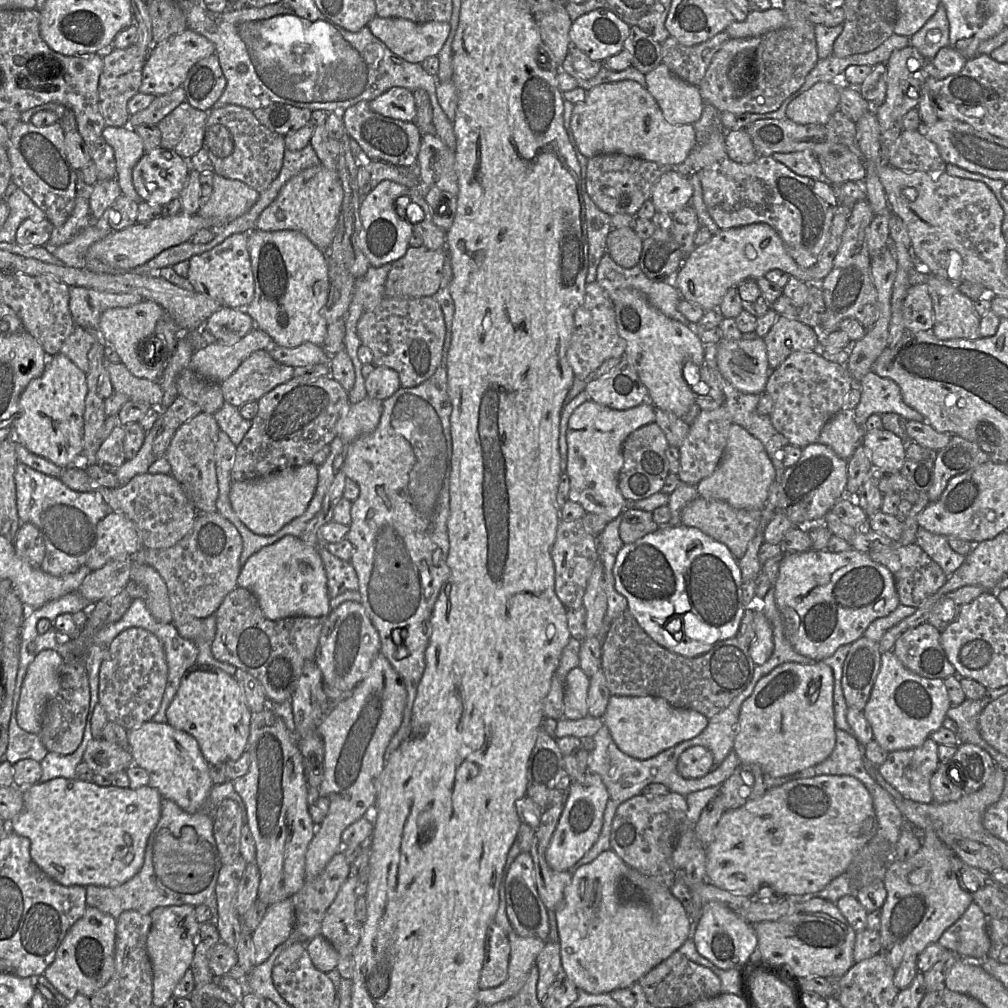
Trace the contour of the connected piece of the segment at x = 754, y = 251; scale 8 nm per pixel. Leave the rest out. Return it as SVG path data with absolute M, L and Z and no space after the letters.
M754 223L721 230L704 245L695 247L685 256L679 271L667 283L677 288L681 298L699 304L705 311L718 310L730 288L737 287L745 280L764 277L774 269L782 270L808 285L818 284L813 282L812 269L799 266L790 256L773 227L766 223Z

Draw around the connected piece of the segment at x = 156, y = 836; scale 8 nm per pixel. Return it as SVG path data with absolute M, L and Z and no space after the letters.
M232 781L214 784L206 805L195 813L188 813L175 802L163 798L161 816L149 835L141 869L130 880L118 886L86 886L86 905L95 907L116 919L122 912L128 910L150 914L157 907L180 905L196 907L205 904L213 913L213 918L209 922L217 927L215 886L223 864L213 835L213 822L215 810L224 799L232 799L238 803L243 824L247 823L245 804Z

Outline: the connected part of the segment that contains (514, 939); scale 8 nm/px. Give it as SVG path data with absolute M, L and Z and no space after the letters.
M515 931L507 934L510 943L508 977L495 988L479 989L478 1004L493 1005L516 995L524 986L546 941L537 937L523 937Z

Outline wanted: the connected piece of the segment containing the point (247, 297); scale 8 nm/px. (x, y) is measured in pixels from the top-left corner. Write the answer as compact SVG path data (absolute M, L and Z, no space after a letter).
M247 233L233 234L211 250L192 256L186 278L194 291L212 298L221 306L245 309L254 298L254 277Z

